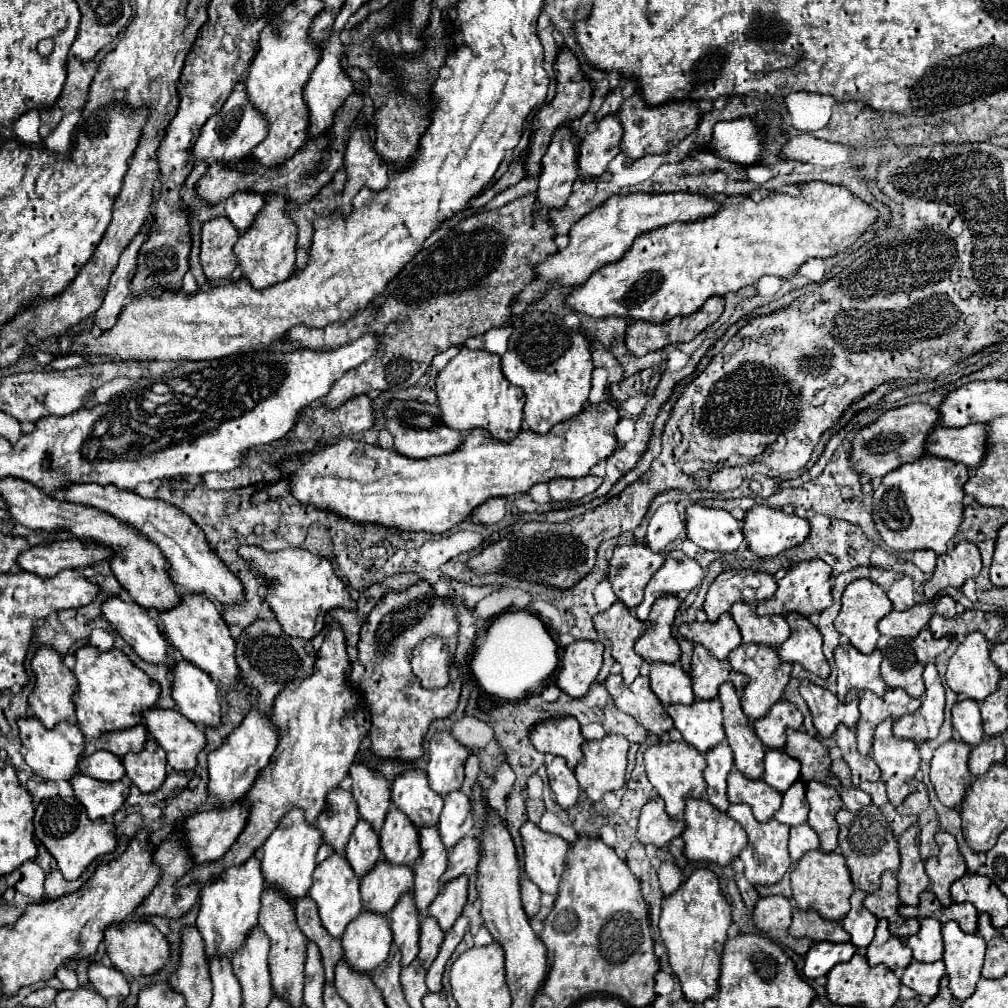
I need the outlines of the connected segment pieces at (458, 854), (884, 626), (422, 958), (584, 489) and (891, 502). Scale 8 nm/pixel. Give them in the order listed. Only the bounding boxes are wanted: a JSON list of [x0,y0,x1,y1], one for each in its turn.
[[441,838,479,884],[879,604,935,638],[419,916,443,968],[549,476,603,500],[873,456,969,554]]

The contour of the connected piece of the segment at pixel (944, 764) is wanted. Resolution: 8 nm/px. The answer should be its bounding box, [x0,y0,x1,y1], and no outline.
[931,740,971,808]

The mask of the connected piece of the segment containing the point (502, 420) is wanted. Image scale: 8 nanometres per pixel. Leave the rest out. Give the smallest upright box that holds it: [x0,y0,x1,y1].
[437,348,525,442]

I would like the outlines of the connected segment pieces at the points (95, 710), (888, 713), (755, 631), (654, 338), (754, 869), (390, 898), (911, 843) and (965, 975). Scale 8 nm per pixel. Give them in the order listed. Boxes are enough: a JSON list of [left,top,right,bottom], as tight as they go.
[[73,646,161,758],[857,688,921,756],[731,602,789,646],[625,296,725,356],[727,804,791,886],[361,862,413,914],[897,824,929,906],[943,922,985,1000]]

